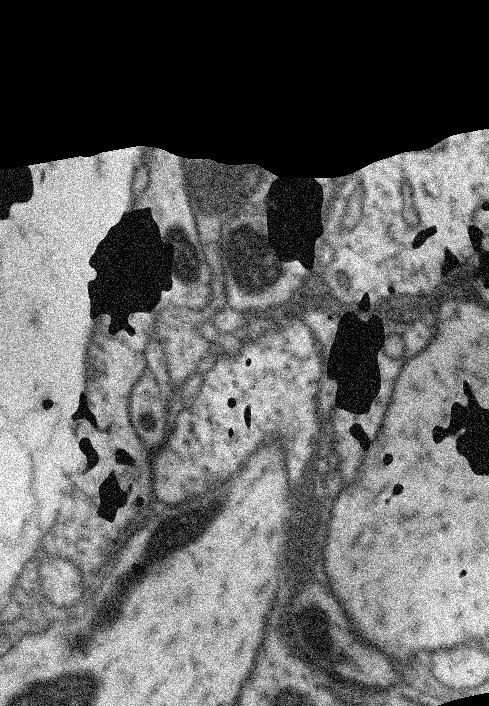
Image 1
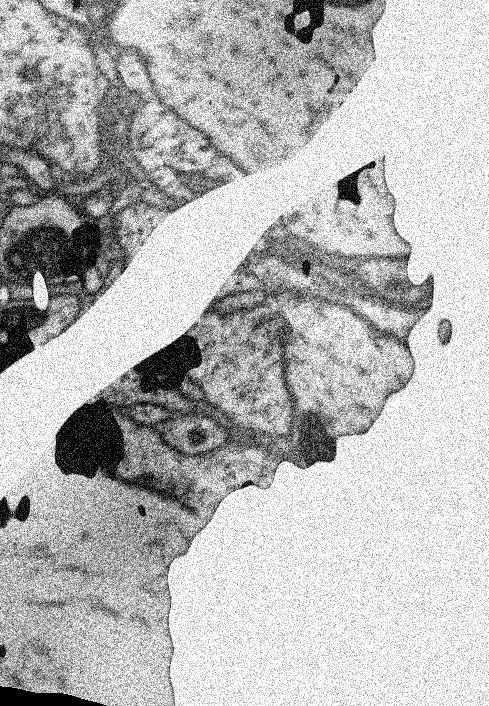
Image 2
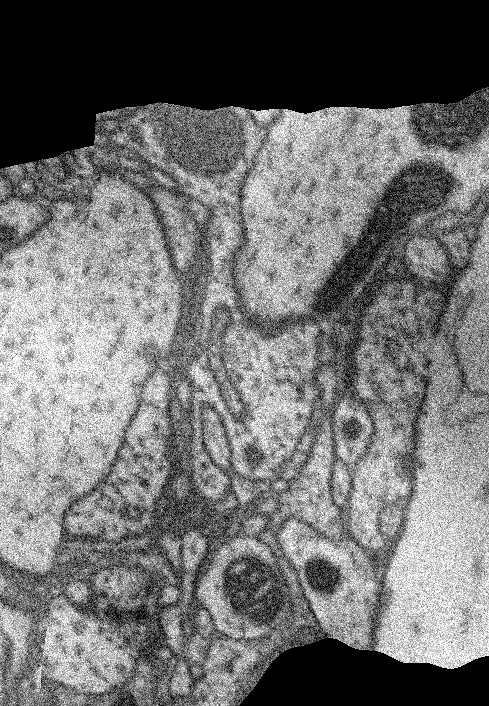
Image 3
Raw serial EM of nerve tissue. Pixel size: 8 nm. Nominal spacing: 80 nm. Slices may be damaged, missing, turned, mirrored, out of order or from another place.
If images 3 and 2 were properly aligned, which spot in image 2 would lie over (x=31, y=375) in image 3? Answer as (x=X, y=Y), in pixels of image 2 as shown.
(x=308, y=72)

